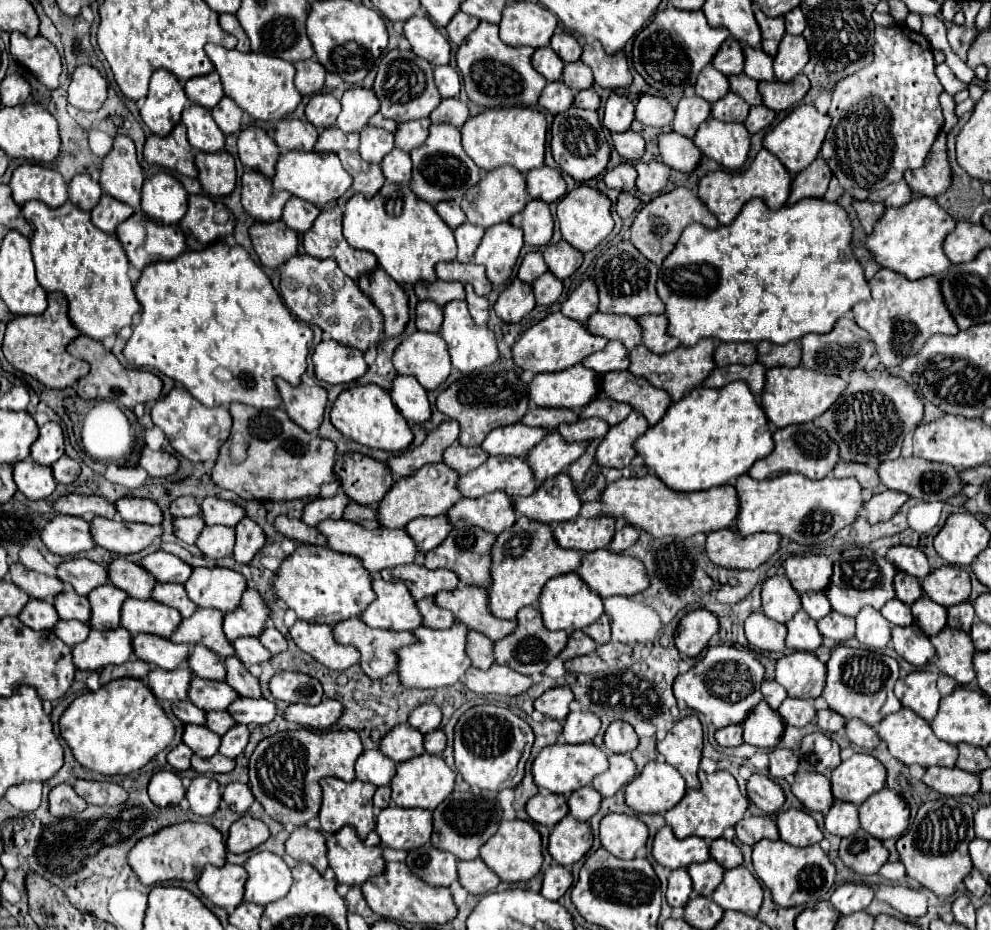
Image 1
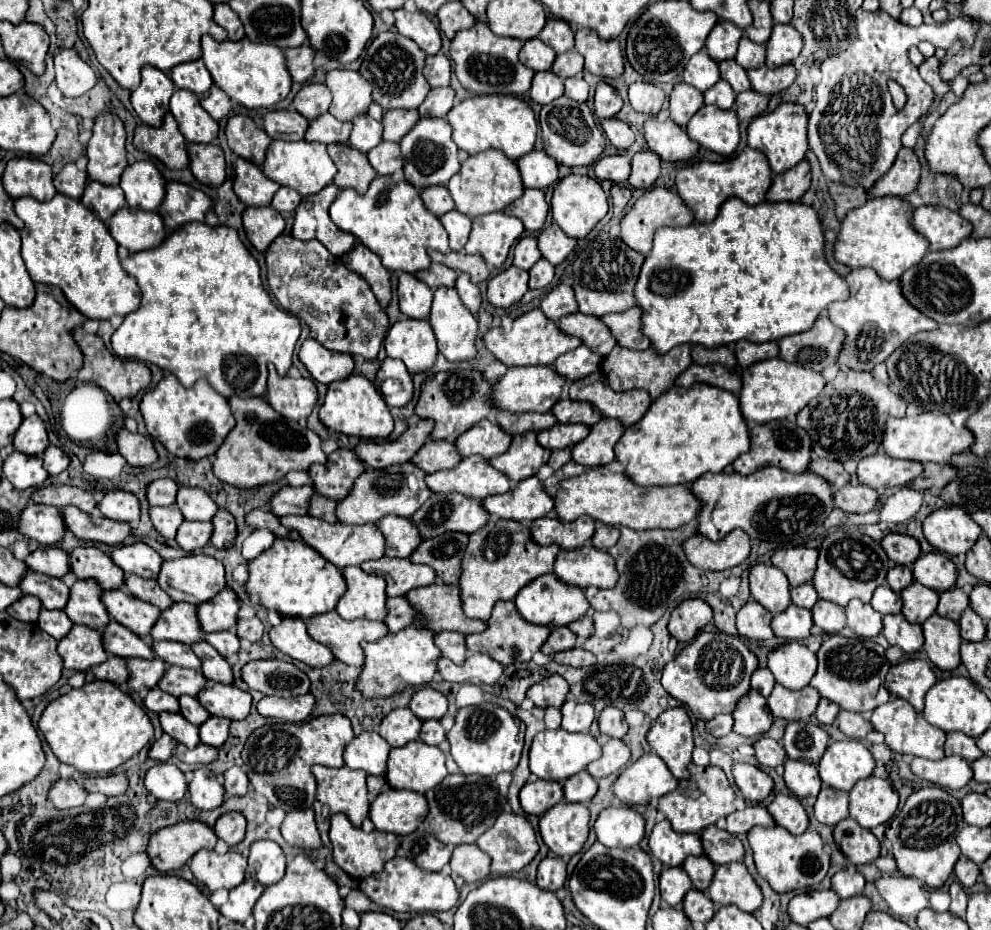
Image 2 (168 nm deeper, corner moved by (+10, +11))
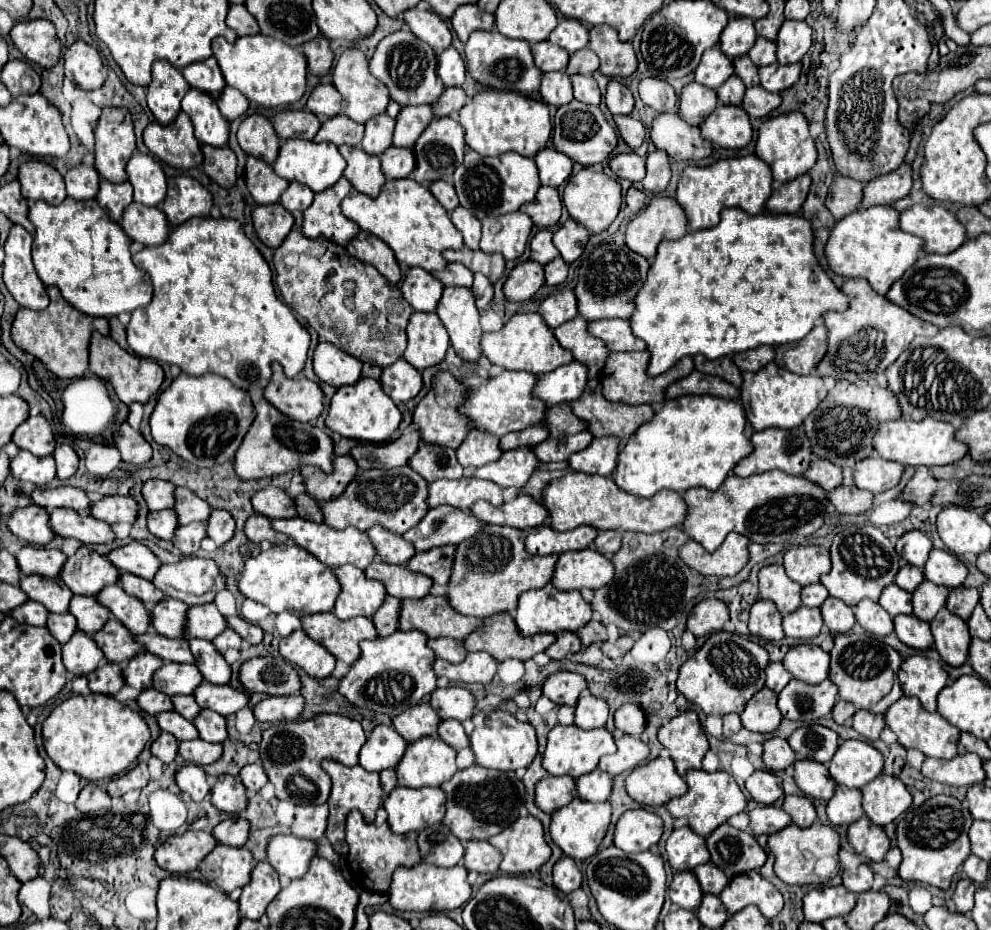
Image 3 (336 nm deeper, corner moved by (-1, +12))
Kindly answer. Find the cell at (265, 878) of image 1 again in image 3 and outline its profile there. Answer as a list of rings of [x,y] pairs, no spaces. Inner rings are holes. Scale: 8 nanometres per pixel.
[[[274,835],[268,843],[268,863],[290,879],[308,873],[310,859],[316,857],[318,843],[312,839],[298,839],[294,835]]]

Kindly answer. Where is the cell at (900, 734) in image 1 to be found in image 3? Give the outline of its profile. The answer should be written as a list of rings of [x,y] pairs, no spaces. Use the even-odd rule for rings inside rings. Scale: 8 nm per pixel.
[[[900,697],[884,715],[886,725],[896,733],[898,743],[906,749],[918,749],[926,757],[940,757],[940,759],[952,759],[956,757],[956,745],[960,739],[958,727],[950,725],[944,717],[940,717],[936,711],[928,713],[916,697]]]

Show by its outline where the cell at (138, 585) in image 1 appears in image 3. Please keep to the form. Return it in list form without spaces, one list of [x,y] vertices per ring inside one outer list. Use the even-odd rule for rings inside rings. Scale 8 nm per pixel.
[[[86,545],[68,557],[60,571],[60,579],[74,595],[98,595],[100,589],[118,583],[118,575],[118,569],[104,555]]]

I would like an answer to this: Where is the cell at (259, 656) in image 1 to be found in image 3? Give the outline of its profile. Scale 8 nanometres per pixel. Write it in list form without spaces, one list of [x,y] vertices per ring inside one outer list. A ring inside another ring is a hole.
[[[224,629],[214,641],[214,647],[216,647],[216,651],[220,651],[220,653],[224,653],[226,649],[240,649],[240,643],[242,643],[242,639],[240,639],[240,635],[236,635],[232,629]]]

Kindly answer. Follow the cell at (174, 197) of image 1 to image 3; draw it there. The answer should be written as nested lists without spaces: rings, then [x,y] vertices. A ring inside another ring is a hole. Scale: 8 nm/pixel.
[[[134,153],[128,165],[128,181],[134,187],[134,201],[142,205],[160,205],[166,195],[166,175],[160,163],[150,155]]]

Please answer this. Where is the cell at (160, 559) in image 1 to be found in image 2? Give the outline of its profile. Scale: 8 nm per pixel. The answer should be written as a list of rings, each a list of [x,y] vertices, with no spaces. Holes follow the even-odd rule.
[[[143,542],[121,546],[111,554],[111,558],[127,574],[137,574],[143,578],[157,578],[157,572],[161,570],[163,564],[163,558]]]

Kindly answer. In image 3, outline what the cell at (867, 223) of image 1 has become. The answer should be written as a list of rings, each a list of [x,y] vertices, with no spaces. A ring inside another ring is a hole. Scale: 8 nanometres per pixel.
[[[834,177],[828,199],[826,199],[826,207],[830,209],[836,221],[856,211],[860,207],[860,201],[862,201],[862,183],[860,181],[848,179],[848,177]]]

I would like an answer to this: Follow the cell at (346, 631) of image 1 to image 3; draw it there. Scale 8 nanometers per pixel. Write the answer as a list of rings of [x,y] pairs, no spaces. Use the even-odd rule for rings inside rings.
[[[334,613],[302,617],[302,631],[348,665],[360,657],[360,641],[376,639],[374,623],[368,617],[340,621]]]

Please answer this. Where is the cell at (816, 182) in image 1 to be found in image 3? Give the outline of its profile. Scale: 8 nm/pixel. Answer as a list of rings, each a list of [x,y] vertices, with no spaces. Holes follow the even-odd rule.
[[[800,175],[794,181],[774,187],[770,199],[766,201],[768,213],[800,213],[802,203],[810,191],[810,175]]]

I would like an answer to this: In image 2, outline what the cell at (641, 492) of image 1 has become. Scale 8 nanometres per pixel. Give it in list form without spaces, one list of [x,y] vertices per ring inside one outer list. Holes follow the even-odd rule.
[[[597,466],[587,474],[579,474],[561,482],[561,492],[555,496],[555,510],[565,522],[573,522],[579,516],[587,514],[609,526],[627,526],[633,530],[673,530],[685,526],[689,520],[695,520],[697,512],[701,512],[701,500],[697,500],[697,496],[689,492],[689,486],[683,484],[641,487],[633,484],[633,480],[625,480],[625,474]]]

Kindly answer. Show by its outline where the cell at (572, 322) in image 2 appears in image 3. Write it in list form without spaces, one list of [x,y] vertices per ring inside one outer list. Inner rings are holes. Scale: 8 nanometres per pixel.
[[[576,317],[576,319],[556,327],[554,337],[564,349],[568,349],[572,353],[574,361],[584,363],[588,367],[588,379],[594,379],[602,371],[606,355],[610,351],[600,339],[594,339],[586,331],[586,327],[588,327],[588,321],[582,317]]]

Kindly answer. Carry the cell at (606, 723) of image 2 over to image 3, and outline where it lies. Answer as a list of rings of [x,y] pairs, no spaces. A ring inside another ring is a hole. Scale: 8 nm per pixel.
[[[624,703],[624,707],[618,707],[614,713],[614,725],[624,731],[626,735],[640,737],[646,725],[646,713],[642,707],[636,707],[632,703]]]

